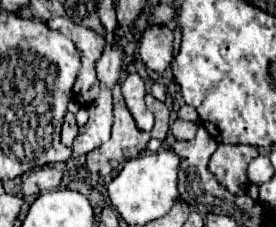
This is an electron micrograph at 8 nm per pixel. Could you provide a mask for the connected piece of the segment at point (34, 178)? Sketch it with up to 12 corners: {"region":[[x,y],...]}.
{"region":[[36,167],[26,179],[24,195],[56,189],[62,171]]}

